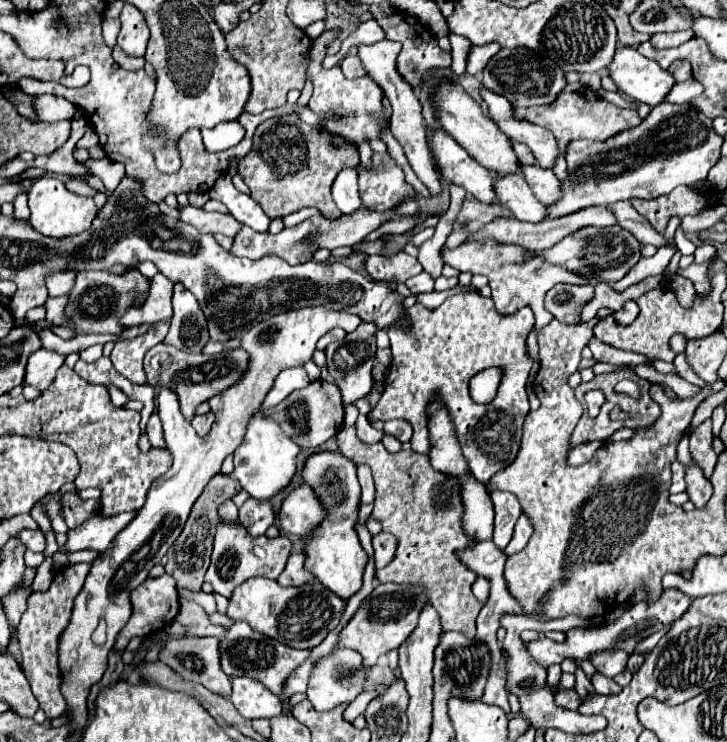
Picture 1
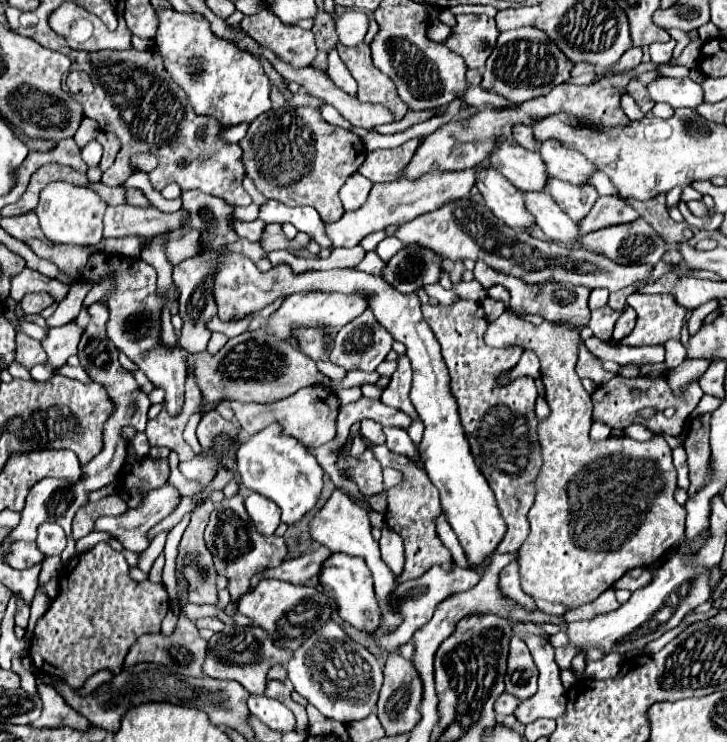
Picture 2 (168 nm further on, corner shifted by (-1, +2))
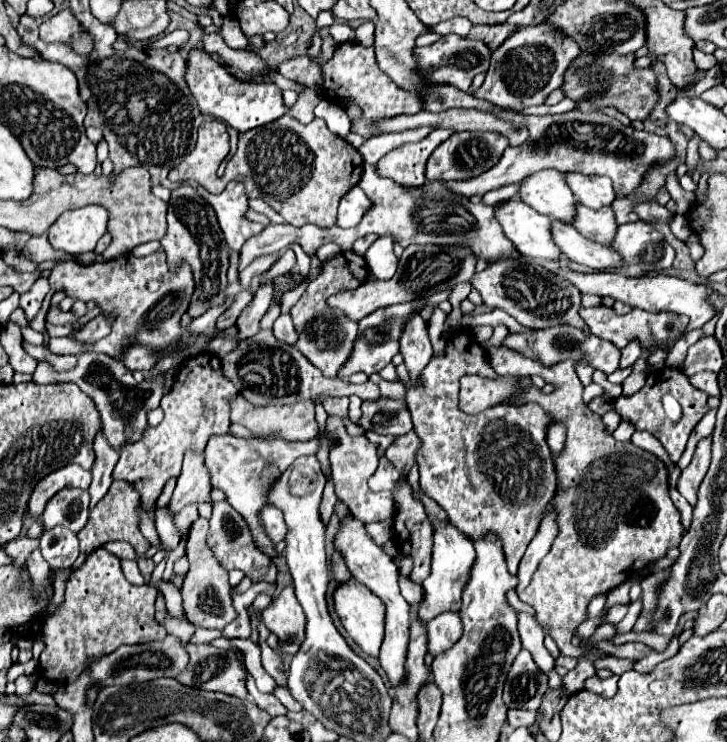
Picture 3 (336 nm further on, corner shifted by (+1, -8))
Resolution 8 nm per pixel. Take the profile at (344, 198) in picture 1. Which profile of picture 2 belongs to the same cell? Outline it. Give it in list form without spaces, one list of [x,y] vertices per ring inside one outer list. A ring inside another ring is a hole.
[[[359,172],[349,176],[349,180],[345,180],[345,184],[339,190],[339,198],[343,202],[343,208],[345,210],[361,208],[369,196],[369,190],[371,190],[371,180],[367,180]]]

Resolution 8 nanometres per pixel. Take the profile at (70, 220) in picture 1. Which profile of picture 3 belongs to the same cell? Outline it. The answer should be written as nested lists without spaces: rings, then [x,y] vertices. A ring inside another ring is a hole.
[[[89,204],[77,210],[67,210],[49,228],[49,242],[55,250],[79,256],[95,250],[95,244],[107,230],[107,210]]]

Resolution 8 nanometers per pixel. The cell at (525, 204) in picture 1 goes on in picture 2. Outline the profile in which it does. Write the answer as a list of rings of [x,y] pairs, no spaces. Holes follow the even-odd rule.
[[[547,190],[541,192],[523,192],[525,206],[529,214],[535,216],[535,224],[545,232],[549,240],[575,244],[579,240],[577,222],[573,222],[551,198]]]

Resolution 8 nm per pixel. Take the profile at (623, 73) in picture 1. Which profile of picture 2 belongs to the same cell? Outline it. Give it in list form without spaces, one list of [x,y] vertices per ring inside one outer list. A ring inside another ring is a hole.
[[[659,76],[647,84],[647,92],[655,102],[667,102],[673,108],[695,108],[703,102],[703,90],[689,78]]]

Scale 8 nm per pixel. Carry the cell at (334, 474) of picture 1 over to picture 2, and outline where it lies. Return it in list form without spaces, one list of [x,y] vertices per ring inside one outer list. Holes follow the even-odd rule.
[[[343,552],[331,554],[329,560],[325,560],[325,564],[321,566],[319,580],[321,580],[321,586],[337,602],[339,616],[347,620],[351,626],[365,630],[365,632],[373,632],[377,624],[381,624],[381,612],[375,600],[373,580],[369,576],[369,568],[365,568],[365,560],[361,560],[359,556],[345,556]]]

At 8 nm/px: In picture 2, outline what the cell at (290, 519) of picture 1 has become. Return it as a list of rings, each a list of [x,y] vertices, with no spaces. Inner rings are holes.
[[[339,488],[333,490],[333,494],[327,498],[325,506],[311,518],[309,522],[309,534],[315,542],[319,542],[321,546],[329,548],[331,552],[347,552],[351,556],[361,556],[365,558],[371,574],[373,574],[373,582],[375,582],[375,596],[377,602],[381,606],[381,614],[383,614],[383,622],[381,628],[383,630],[393,630],[397,624],[401,624],[401,616],[391,612],[389,606],[389,596],[395,590],[395,574],[385,566],[385,562],[381,560],[379,554],[379,544],[371,538],[371,524],[369,524],[369,516],[365,510],[361,510],[357,504],[351,502],[351,498],[347,494],[343,494]]]

